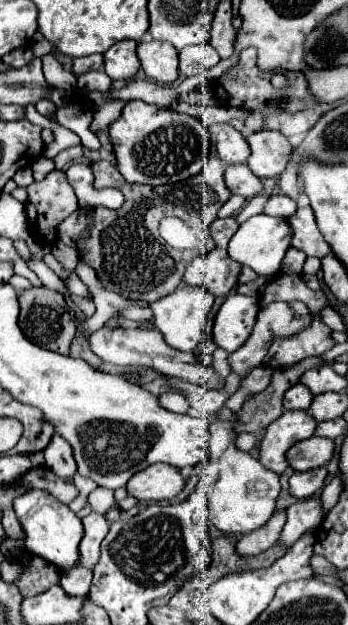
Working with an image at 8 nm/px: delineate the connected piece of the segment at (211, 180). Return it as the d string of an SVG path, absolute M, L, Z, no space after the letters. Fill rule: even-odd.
M209 159L203 173L175 183L175 185L141 185L141 183L127 183L117 167L109 161L95 161L91 165L93 171L93 185L95 189L103 187L117 187L125 201L119 209L93 209L93 225L89 229L89 237L79 239L79 247L83 249L83 261L95 269L103 289L125 289L125 297L137 297L137 291L157 291L159 295L173 293L183 283L185 269L169 269L167 257L169 247L161 239L157 225L165 215L185 219L191 225L209 227L217 219L217 211L225 205L231 197L223 181L225 165L219 159ZM149 233L153 239L149 239Z

